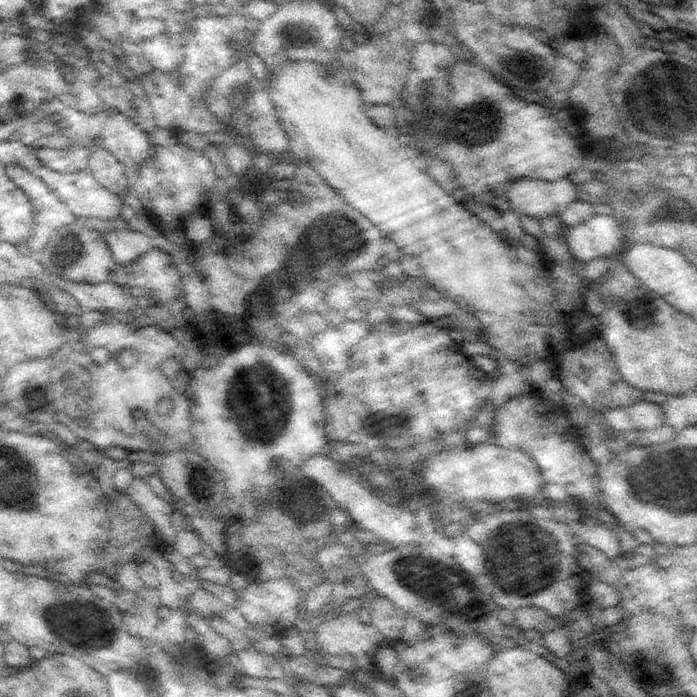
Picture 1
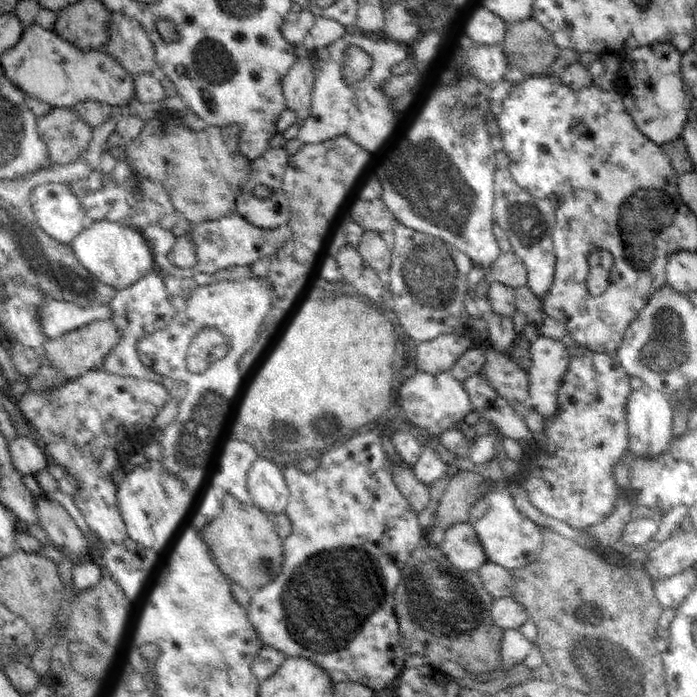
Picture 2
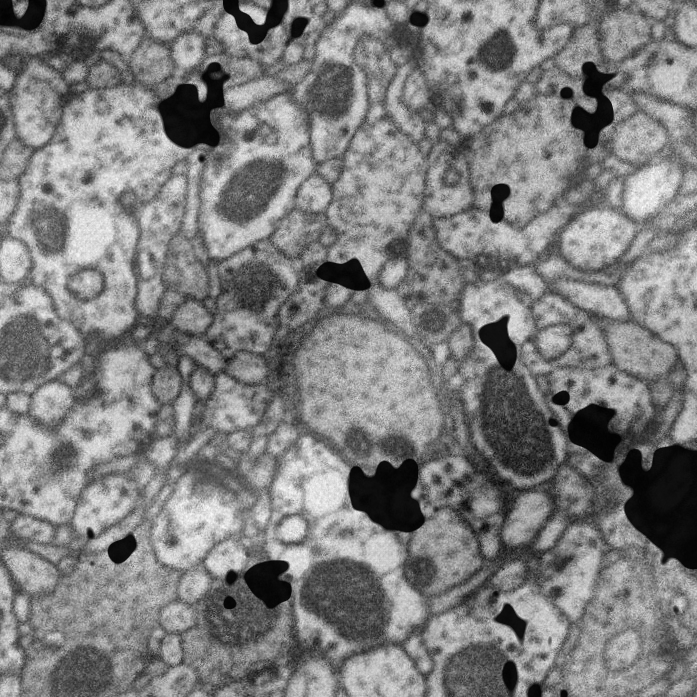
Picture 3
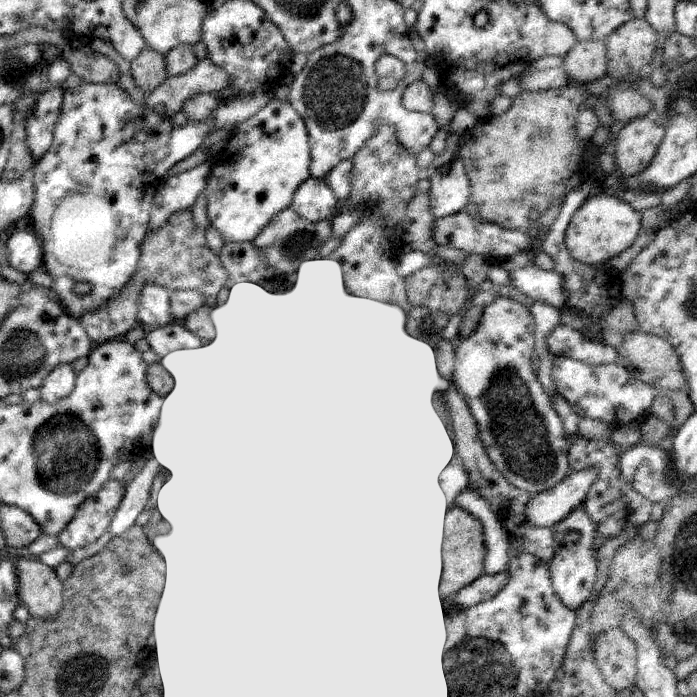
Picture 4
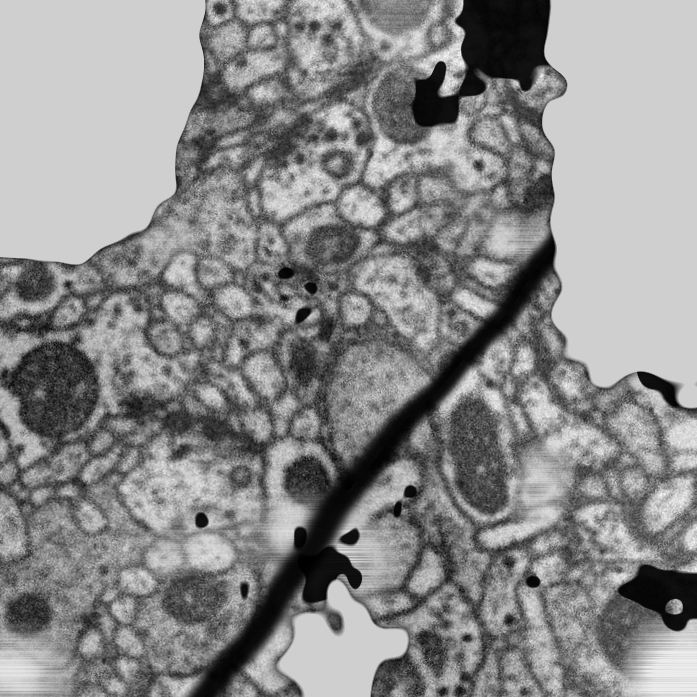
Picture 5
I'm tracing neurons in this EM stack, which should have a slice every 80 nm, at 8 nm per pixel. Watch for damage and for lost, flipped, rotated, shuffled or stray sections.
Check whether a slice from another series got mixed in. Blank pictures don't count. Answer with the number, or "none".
1

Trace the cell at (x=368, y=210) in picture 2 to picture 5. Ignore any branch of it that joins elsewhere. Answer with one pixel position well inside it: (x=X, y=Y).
(x=318, y=240)

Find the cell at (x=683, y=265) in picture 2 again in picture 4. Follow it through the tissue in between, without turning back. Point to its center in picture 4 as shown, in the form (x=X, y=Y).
(x=24, y=254)

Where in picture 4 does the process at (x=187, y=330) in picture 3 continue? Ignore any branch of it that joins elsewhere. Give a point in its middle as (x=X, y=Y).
(x=204, y=323)

